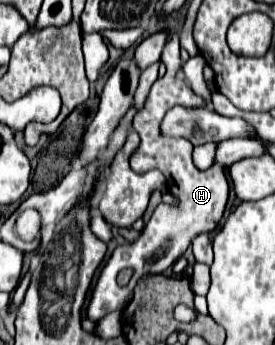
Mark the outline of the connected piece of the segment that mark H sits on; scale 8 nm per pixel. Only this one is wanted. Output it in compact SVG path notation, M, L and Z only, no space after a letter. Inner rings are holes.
M170 34L164 52L162 52L162 62L166 64L166 74L162 78L158 78L148 94L148 102L144 106L144 110L140 110L134 116L134 124L136 132L140 134L142 142L138 146L138 150L132 154L130 158L130 166L134 172L144 172L146 170L146 160L148 160L148 168L158 168L164 176L168 176L168 190L174 194L174 198L178 200L176 206L170 204L160 204L150 222L146 224L146 228L142 230L140 238L132 244L124 244L118 246L114 250L114 254L110 256L110 260L106 262L106 266L100 272L100 278L94 286L92 292L92 314L88 314L90 320L98 322L102 320L108 312L120 312L122 306L126 306L130 292L128 288L120 288L116 284L116 276L120 270L124 268L134 268L134 272L142 274L142 272L150 272L152 268L160 272L164 272L166 268L170 268L190 246L190 242L198 236L198 234L210 234L218 228L226 204L228 204L228 196L230 196L230 182L228 182L228 174L226 174L226 166L222 164L214 164L208 170L200 170L194 166L192 162L192 150L194 146L186 140L186 138L172 138L162 134L160 124L164 114L174 108L174 106L184 106L184 108L204 108L208 106L206 100L198 94L192 92L192 88L186 84L184 76L182 76L182 60L180 60L180 44L178 44L178 34Z

